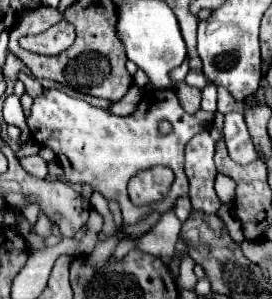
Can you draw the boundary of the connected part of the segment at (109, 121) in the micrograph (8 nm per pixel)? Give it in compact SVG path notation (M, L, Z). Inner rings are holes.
M45 88L43 96L35 98L31 114L27 118L29 130L33 138L41 146L53 148L57 160L63 164L65 180L79 186L91 186L91 190L101 192L107 200L119 204L125 226L139 224L147 214L139 214L139 208L131 204L127 196L127 182L141 170L149 170L153 166L167 166L175 172L173 190L167 194L163 202L159 202L153 212L167 212L175 208L177 198L189 196L189 182L183 174L183 152L187 142L197 136L207 124L213 124L213 114L205 110L197 110L189 114L181 108L173 90L147 90L137 110L129 116L115 116L107 110L95 108L83 100L71 98L57 88ZM159 120L169 120L173 124L173 132L161 136L157 132Z

